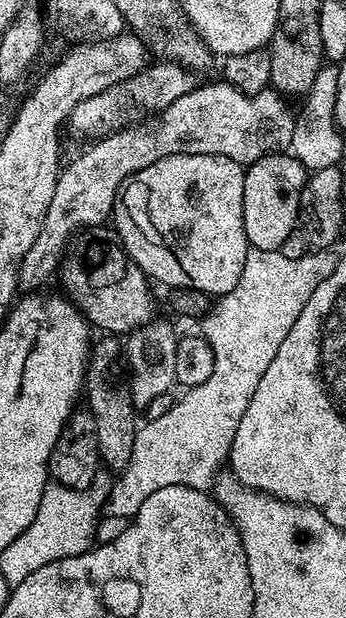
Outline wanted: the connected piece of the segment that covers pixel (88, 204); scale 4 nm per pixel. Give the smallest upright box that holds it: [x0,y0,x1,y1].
[19,79,296,291]

